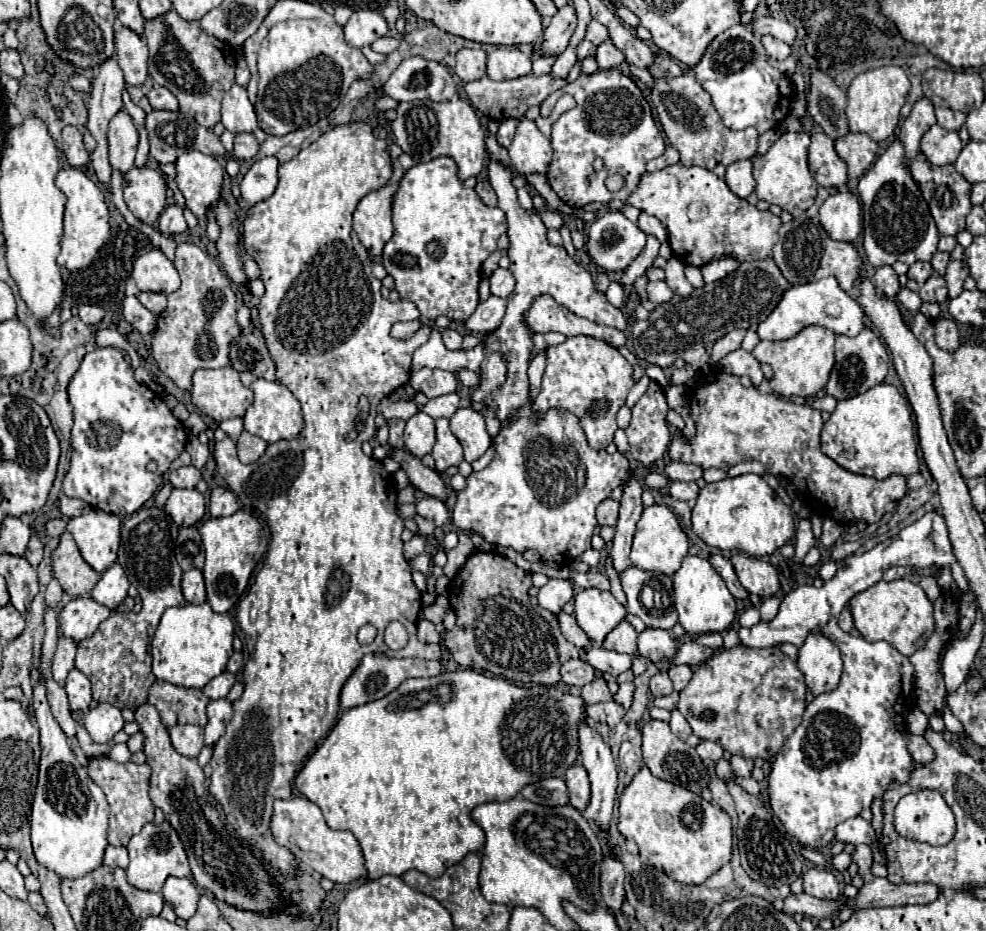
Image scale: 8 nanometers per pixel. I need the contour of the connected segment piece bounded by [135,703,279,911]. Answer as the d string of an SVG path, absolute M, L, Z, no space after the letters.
M141 705L135 711L135 721L139 723L141 733L145 737L143 753L147 757L147 765L153 771L149 779L149 797L155 807L163 809L165 819L179 833L193 869L195 883L211 891L217 899L227 901L229 905L235 905L239 909L273 909L279 901L277 887L271 883L269 873L253 857L253 853L227 833L217 809L205 801L205 773L199 767L197 759L189 759L175 751L175 747L169 741L167 727L161 723L161 717L153 705Z

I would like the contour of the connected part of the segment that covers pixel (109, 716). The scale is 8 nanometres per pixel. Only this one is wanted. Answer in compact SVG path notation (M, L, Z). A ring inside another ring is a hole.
M99 703L97 707L89 709L83 715L83 723L95 743L107 743L125 725L121 717L121 709L107 703Z

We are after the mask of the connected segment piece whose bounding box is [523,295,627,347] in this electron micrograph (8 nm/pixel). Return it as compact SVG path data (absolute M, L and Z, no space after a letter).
M539 295L531 303L531 307L525 313L525 323L531 333L547 333L547 331L559 331L567 337L573 335L591 335L595 339L603 339L615 347L623 347L627 343L625 333L607 325L591 323L583 317L577 317L569 309L561 307L551 295Z

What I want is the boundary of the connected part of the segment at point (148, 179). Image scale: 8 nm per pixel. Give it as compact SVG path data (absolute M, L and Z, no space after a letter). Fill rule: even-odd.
M133 167L123 175L127 185L125 191L125 203L131 209L131 213L141 219L143 223L155 223L161 211L165 209L165 179L161 169L155 167Z

